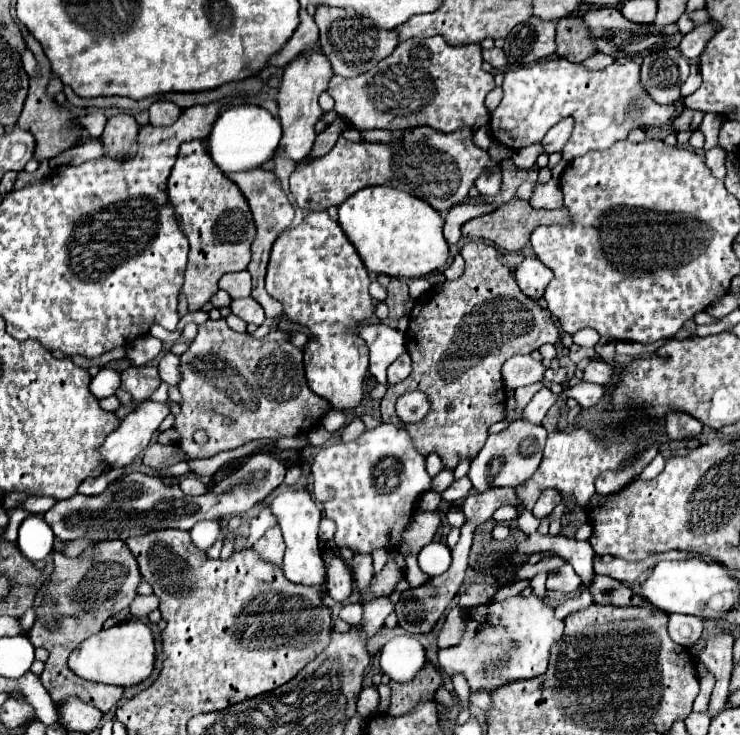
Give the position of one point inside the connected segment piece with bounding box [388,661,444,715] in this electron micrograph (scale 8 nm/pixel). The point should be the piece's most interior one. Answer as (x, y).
(404, 696)

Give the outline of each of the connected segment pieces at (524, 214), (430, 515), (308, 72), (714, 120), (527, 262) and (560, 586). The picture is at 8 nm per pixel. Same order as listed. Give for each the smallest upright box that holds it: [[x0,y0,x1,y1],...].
[[462,197,568,253],[400,511,440,555],[276,43,334,161],[698,113,722,151],[516,257,552,301],[548,565,582,593]]

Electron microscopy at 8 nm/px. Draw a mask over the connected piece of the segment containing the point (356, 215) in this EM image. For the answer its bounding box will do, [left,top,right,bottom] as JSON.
[338,185,450,279]

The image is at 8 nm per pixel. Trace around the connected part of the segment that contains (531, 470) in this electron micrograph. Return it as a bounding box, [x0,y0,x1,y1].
[468,421,546,493]

